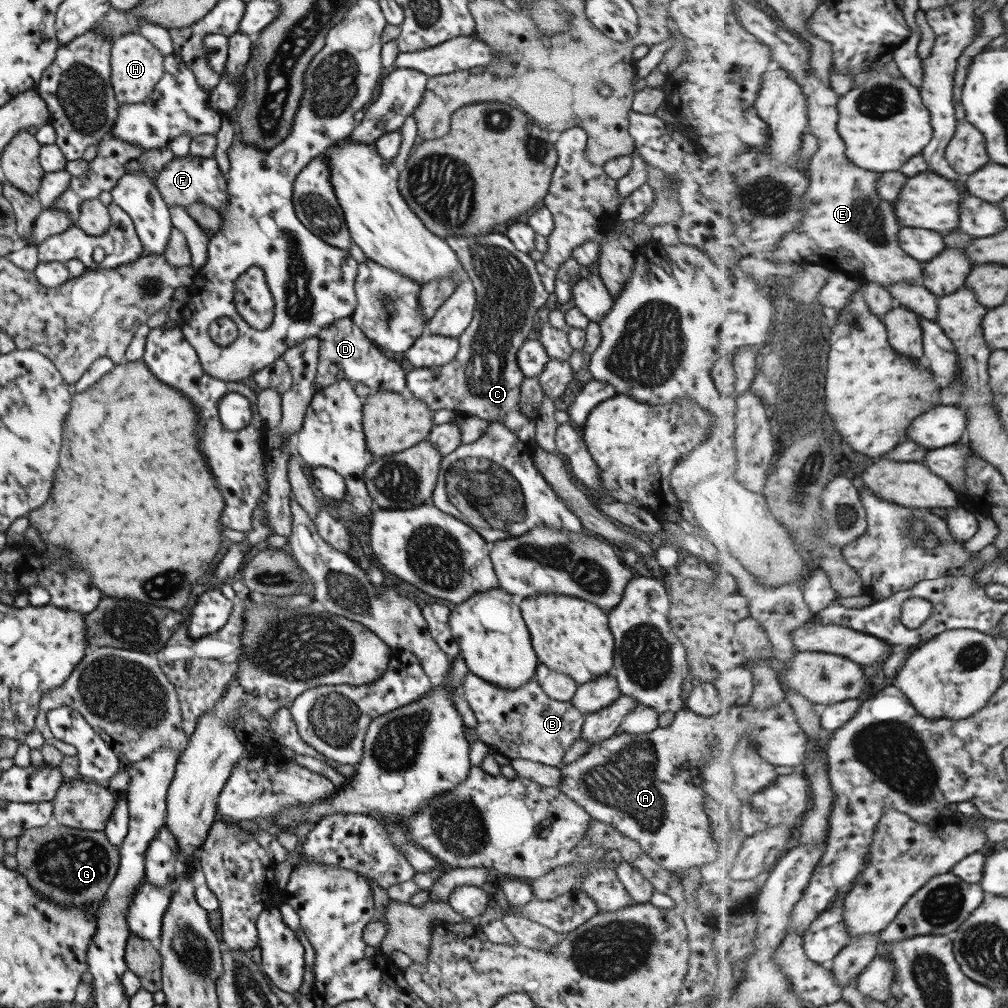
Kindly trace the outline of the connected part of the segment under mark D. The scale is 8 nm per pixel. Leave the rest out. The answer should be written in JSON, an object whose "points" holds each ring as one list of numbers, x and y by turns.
{"points":[[349,317,335,320,333,324,321,328,316,334,318,338,318,362,316,365,313,390,319,391,337,380,348,380,352,385,357,382,365,384,372,392,385,391,405,393,405,365,386,358,370,340,363,335,359,327]]}

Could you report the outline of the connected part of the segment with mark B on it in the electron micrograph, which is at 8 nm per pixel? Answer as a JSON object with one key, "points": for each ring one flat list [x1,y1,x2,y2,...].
{"points":[[467,673,463,677,461,691,465,703,475,715,477,741,494,747,496,753,508,759,558,767,566,750,578,741,583,716,569,702,549,698,534,678,529,678,517,690,503,690]]}

